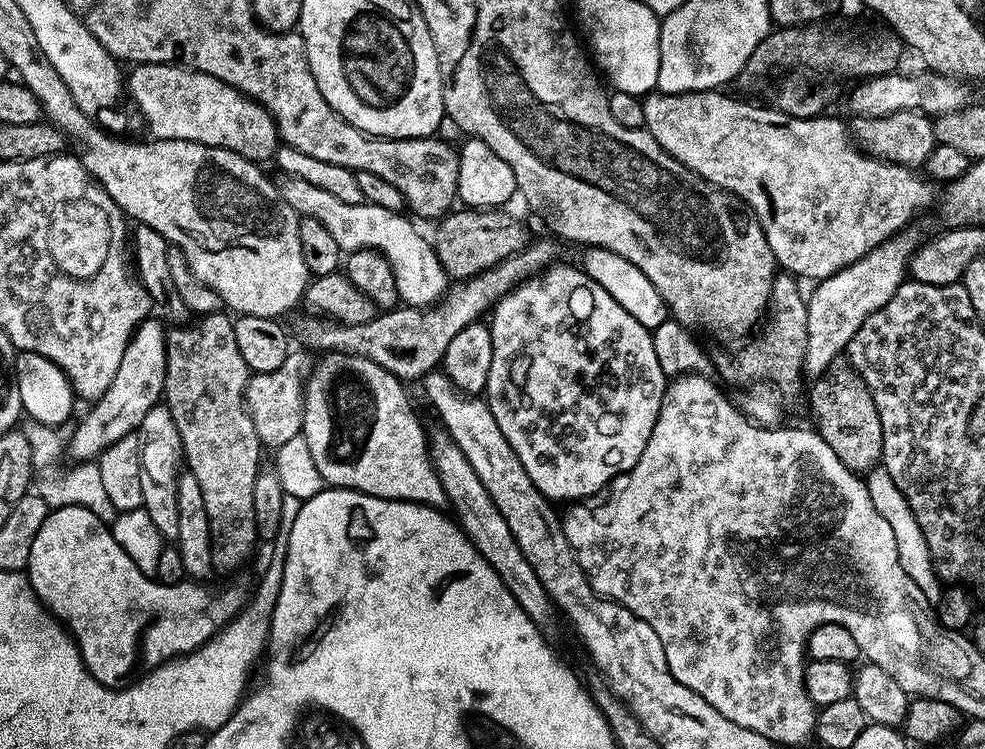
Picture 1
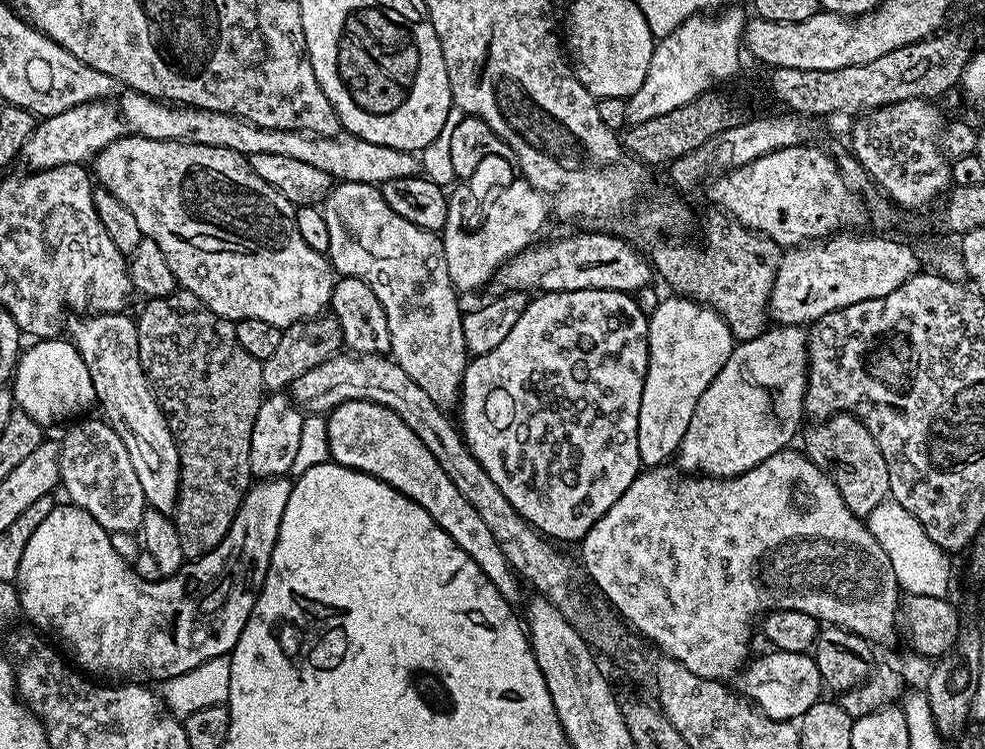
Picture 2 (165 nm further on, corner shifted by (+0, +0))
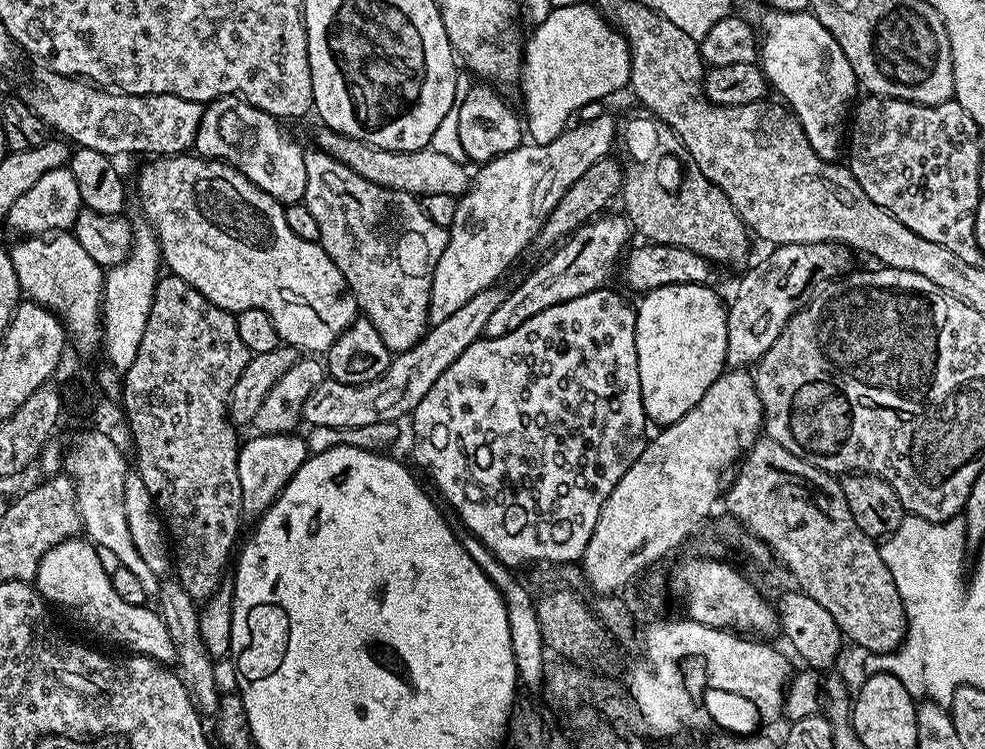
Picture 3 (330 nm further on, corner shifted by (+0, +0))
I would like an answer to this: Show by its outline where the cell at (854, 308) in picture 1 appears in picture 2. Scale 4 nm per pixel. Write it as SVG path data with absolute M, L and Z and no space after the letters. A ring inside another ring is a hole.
M786 324L769 327L761 336L755 336L749 340L741 340L733 347L730 358L726 358L726 366L722 366L722 370L718 370L714 382L710 382L710 386L706 386L706 394L702 394L702 398L698 398L698 406L694 406L694 418L690 418L690 426L686 426L686 434L682 438L678 453L678 461L680 460L678 468L681 473L703 474L713 478L737 476L754 466L758 466L762 462L766 462L766 458L785 451L791 445L788 443L795 436L797 439L798 433L802 428L800 419L805 419L806 416L804 411L804 395L806 394L806 386L808 385L808 338L809 333L801 325Z

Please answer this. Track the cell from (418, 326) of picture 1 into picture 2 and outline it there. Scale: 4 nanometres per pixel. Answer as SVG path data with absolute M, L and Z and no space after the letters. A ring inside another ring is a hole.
M580 232L577 236L564 236L561 240L552 240L549 244L537 243L529 246L517 256L512 256L496 271L490 281L491 291L496 294L506 292L527 292L529 294L546 292L573 292L574 290L610 290L611 292L639 293L653 283L654 269L649 257L644 256L632 244L627 244L620 236L611 236L608 232Z

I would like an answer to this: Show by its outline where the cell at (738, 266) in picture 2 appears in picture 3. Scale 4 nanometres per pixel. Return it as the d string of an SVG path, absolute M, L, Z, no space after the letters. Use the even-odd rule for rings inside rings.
M647 111L632 112L618 124L618 152L624 155L622 159L622 201L626 219L633 229L644 235L645 241L654 244L673 244L686 250L694 250L702 258L712 261L713 265L740 264L748 256L748 227L742 222L738 210L730 206L730 198L698 170L698 162L690 158L686 146L657 116Z

